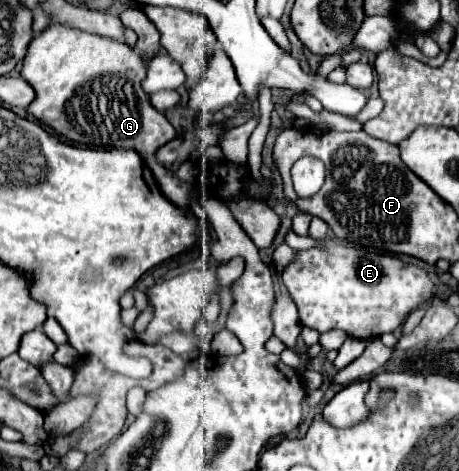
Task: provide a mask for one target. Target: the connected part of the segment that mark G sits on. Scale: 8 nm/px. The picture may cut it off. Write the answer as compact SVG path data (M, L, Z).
M50 24L48 30L32 38L20 76L36 92L36 98L28 106L30 116L78 146L94 150L132 148L140 152L146 156L162 194L180 208L190 206L190 198L194 196L192 184L176 178L172 170L156 160L156 150L174 140L176 132L142 90L146 66L128 44Z

